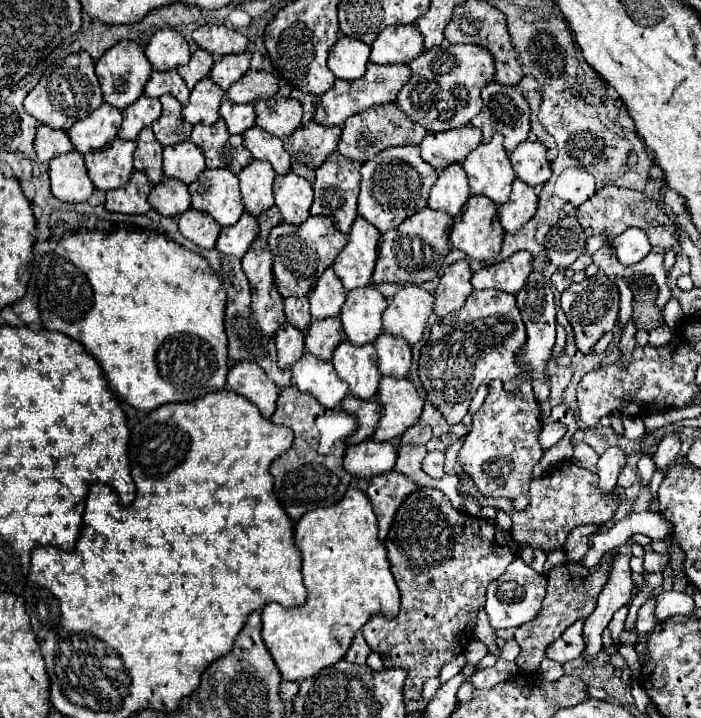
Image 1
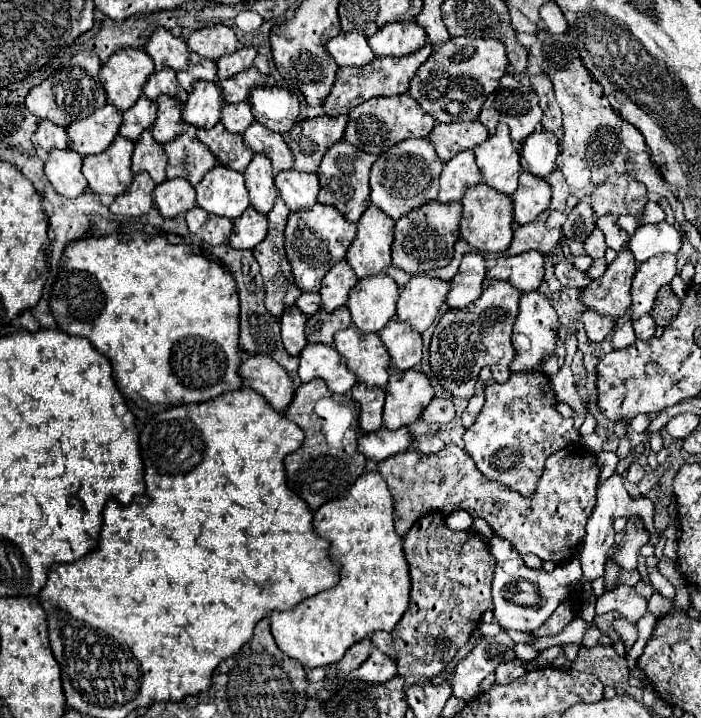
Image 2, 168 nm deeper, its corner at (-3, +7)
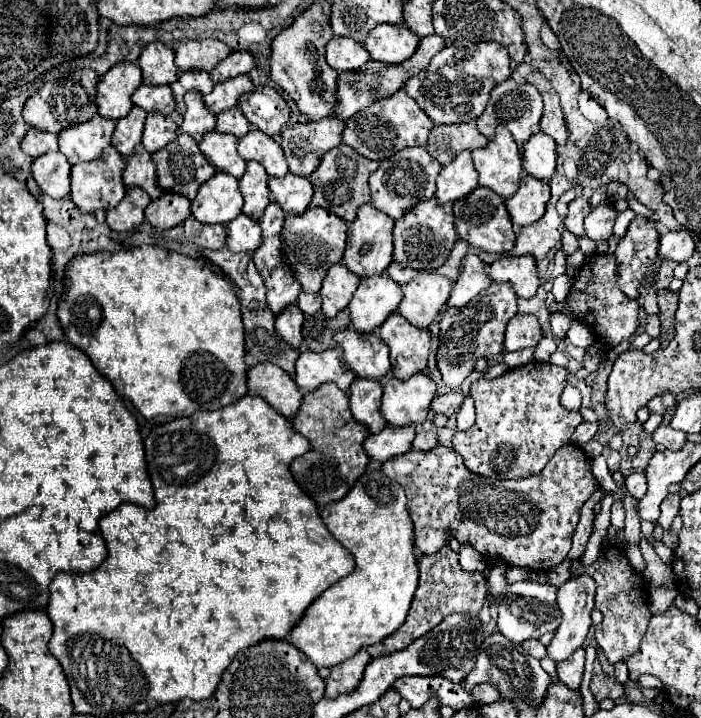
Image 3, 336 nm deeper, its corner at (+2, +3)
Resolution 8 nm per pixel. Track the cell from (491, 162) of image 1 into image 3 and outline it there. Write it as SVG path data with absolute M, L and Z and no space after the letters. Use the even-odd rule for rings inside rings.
M497 127L495 139L471 155L479 173L479 185L491 187L503 199L513 197L521 179L521 155L507 127Z

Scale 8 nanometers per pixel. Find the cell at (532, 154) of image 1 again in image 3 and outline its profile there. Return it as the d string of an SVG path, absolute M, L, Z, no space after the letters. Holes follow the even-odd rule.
M541 131L531 135L521 147L521 157L523 157L523 169L529 175L545 183L553 177L557 153L555 153L555 141L549 135Z

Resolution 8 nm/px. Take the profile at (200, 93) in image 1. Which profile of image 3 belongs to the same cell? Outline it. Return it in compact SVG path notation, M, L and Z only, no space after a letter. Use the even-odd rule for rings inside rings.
M189 91L189 95L185 95L185 103L187 103L187 111L183 115L181 133L187 133L197 143L201 143L203 135L215 129L215 115L203 107L205 105L203 97L197 95L197 91Z

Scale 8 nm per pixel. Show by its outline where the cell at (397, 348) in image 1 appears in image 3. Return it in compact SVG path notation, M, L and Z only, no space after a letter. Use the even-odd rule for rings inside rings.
M399 313L387 317L379 327L381 339L391 351L391 371L397 379L409 379L411 375L425 371L431 353L431 333L405 321Z

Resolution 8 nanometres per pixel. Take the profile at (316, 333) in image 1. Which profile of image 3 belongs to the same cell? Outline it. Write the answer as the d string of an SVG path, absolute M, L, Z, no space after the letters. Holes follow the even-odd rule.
M317 311L315 315L305 317L305 323L303 323L305 347L311 351L317 351L317 353L325 351L325 349L333 349L337 345L333 339L333 333L343 331L347 327L349 327L349 315L345 311L341 311L333 319L329 319L321 311Z

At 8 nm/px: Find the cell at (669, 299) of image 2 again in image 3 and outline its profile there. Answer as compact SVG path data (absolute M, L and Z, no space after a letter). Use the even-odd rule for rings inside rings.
M663 289L657 293L659 319L661 319L661 341L669 341L675 335L675 311L677 311L677 293Z

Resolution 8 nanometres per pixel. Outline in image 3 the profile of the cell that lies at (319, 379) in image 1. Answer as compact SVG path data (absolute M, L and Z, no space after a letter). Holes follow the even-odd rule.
M339 347L327 349L321 353L303 351L297 359L295 383L299 385L301 393L311 393L323 383L337 383L341 391L349 391L355 373L345 365L343 351Z

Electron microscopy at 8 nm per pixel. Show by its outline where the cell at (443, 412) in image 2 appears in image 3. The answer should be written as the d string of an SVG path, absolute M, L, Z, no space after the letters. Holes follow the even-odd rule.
M451 391L451 393L447 393L447 395L435 397L433 403L431 403L431 409L433 409L435 413L443 413L443 415L451 417L451 415L459 409L459 405L463 403L463 399L465 399L463 393L459 393L459 391Z

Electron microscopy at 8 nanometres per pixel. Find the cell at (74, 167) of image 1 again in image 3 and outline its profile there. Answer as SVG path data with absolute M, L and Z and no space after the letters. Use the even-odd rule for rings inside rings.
M49 151L31 163L31 177L37 181L39 189L45 195L55 199L69 195L69 171L71 165L59 151Z

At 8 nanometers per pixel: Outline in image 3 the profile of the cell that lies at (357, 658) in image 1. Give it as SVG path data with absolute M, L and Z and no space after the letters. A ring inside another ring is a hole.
M361 649L357 655L353 655L351 659L339 663L337 667L331 669L331 675L327 679L327 687L325 687L325 695L329 699L337 699L339 695L347 695L353 693L357 689L357 685L363 679L363 671L367 667L367 663L371 661L369 653L365 649Z

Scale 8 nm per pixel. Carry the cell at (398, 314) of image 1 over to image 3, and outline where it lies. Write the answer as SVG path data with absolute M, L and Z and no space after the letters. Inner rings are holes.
M419 273L403 287L399 313L415 327L429 327L451 293L451 281L437 273Z

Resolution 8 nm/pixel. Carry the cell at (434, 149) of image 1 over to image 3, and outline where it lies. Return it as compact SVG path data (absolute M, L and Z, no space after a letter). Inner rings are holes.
M473 121L457 125L435 125L429 133L427 151L433 159L445 165L453 161L455 155L459 155L461 151L473 151L485 147L487 143L489 139L479 133Z

